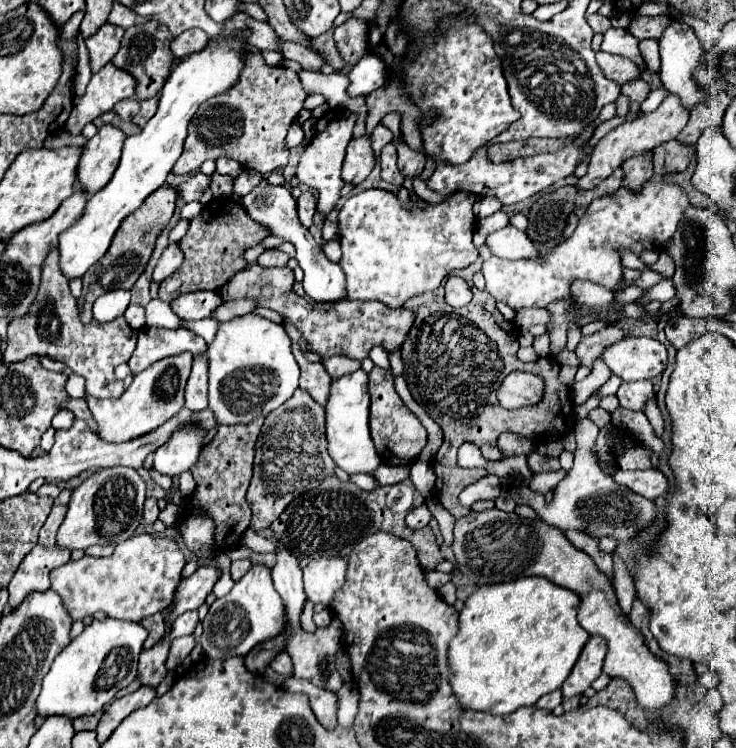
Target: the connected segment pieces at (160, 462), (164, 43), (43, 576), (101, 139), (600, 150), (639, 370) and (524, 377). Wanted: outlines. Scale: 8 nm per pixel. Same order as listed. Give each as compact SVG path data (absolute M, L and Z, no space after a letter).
M182 426L174 432L174 436L156 450L152 468L164 476L178 476L190 470L202 450L202 438L206 430L198 426Z
M148 20L144 24L130 26L124 32L124 38L120 42L120 50L116 52L112 64L130 76L136 78L136 100L146 100L158 96L162 90L162 84L170 76L170 66L172 66L172 50L170 50L170 32L164 24L158 24L158 20Z
M34 546L32 552L22 560L12 582L8 584L10 600L8 606L14 610L30 592L46 592L50 588L50 572L70 560L70 550L60 548L40 548Z
M102 126L98 134L86 142L76 172L80 190L94 194L110 182L120 160L120 144L124 144L124 140L124 132L116 126Z
M666 96L664 102L650 114L642 114L638 120L632 122L624 122L618 128L614 128L612 132L608 132L592 150L590 154L590 162L588 162L588 172L576 182L578 190L592 190L596 188L604 178L608 178L616 168L622 166L624 160L628 160L628 156L638 156L642 152L652 152L656 146L674 140L680 130L686 126L690 112L680 104L678 96Z
M624 338L604 350L602 358L622 380L650 380L668 366L666 348L652 338Z
M512 372L506 376L498 388L498 402L502 408L516 410L524 406L534 406L544 396L544 380L528 372Z

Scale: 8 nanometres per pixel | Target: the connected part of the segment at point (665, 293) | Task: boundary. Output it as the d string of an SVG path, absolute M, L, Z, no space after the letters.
M662 280L662 282L658 282L656 286L652 286L650 290L648 290L648 294L646 296L642 296L640 300L644 300L644 298L652 298L652 300L656 300L656 298L662 298L662 302L668 302L670 298L674 298L676 296L676 288L674 288L674 282L672 280Z

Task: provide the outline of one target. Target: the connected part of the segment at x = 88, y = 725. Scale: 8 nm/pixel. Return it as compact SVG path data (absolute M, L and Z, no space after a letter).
M96 712L96 714L90 714L90 716L76 718L76 720L74 720L74 730L76 730L76 732L80 732L80 730L96 730L100 716L102 716L102 712Z

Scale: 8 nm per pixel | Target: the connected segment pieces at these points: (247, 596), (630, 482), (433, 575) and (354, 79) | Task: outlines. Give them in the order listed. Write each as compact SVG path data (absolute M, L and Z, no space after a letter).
M252 566L250 572L234 584L232 592L224 598L218 598L208 616L202 620L204 632L200 636L200 644L204 654L212 660L226 660L230 656L246 656L256 644L262 640L270 640L270 636L278 636L282 628L286 628L284 604L278 592L272 586L270 568Z
M652 468L652 470L634 470L634 472L622 472L618 470L614 476L616 484L622 484L634 492L640 492L640 496L646 496L650 500L658 496L666 496L668 492L668 480L666 476Z
M438 570L426 572L426 582L428 582L434 590L438 590L440 586L444 586L444 584L450 582L450 580L452 580L452 574L444 574L444 572L438 572Z
M366 54L348 74L348 96L358 98L358 96L368 96L370 92L378 90L380 86L386 84L386 68L382 60L374 54Z

